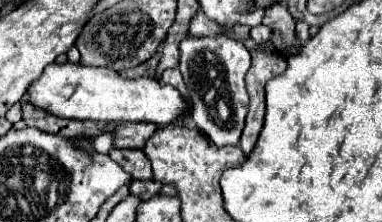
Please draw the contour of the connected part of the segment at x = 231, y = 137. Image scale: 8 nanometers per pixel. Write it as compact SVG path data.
M226 34L214 38L184 38L180 42L180 72L184 76L190 102L194 106L192 120L200 132L216 146L238 146L248 114L248 94L244 76L250 68L250 52L238 40Z

